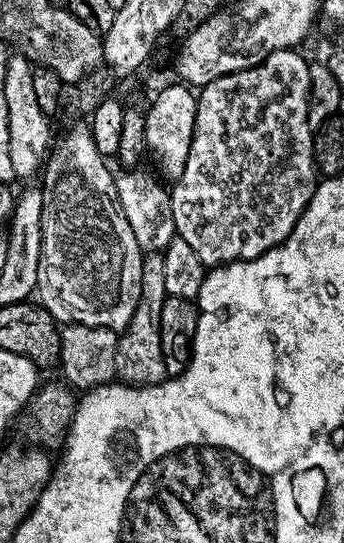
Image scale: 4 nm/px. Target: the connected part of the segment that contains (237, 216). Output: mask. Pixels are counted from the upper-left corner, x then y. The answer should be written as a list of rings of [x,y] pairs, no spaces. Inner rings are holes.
[[[297,48],[272,51],[272,55],[268,55],[256,67],[248,67],[224,75],[212,83],[201,86],[200,92],[197,94],[198,110],[192,135],[192,147],[188,151],[188,161],[185,164],[183,175],[179,177],[178,181],[173,182],[170,189],[170,202],[172,203],[175,234],[182,237],[184,243],[192,246],[192,251],[196,251],[196,255],[200,255],[202,264],[207,267],[230,265],[234,261],[251,261],[264,255],[269,249],[275,249],[277,245],[282,244],[292,231],[292,227],[296,227],[300,215],[306,210],[312,199],[314,188],[318,186],[320,174],[314,163],[314,130],[308,123],[311,62],[305,61],[298,52]]]

